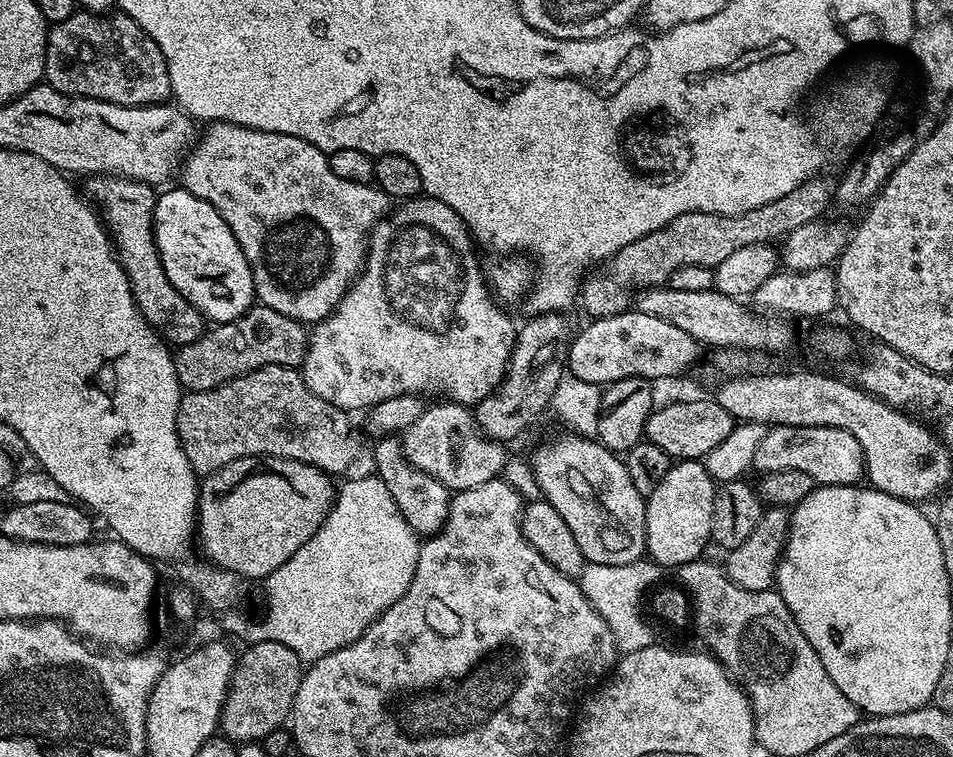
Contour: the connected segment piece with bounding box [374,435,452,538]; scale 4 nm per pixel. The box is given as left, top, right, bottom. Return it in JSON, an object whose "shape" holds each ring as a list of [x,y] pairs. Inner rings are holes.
{"shape":[[[395,435],[381,436],[375,444],[376,468],[374,472],[382,482],[386,482],[386,490],[390,490],[394,498],[394,506],[398,506],[402,518],[406,518],[406,522],[415,530],[417,536],[421,538],[435,536],[446,522],[452,505],[450,489],[442,486],[442,482],[430,478],[430,474],[414,467],[404,457],[404,445]]]}

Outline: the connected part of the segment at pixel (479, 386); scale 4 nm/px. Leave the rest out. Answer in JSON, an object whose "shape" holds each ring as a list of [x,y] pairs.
{"shape":[[[417,198],[414,200],[403,201],[399,205],[400,208],[393,211],[391,214],[384,217],[372,227],[372,234],[368,238],[368,251],[364,257],[364,266],[360,269],[360,275],[353,280],[350,287],[348,287],[348,292],[345,296],[340,299],[340,305],[337,306],[329,316],[321,320],[319,324],[315,325],[308,333],[308,347],[305,350],[304,354],[304,363],[302,365],[302,375],[306,386],[318,394],[318,398],[322,398],[322,402],[330,402],[330,406],[338,406],[339,408],[344,409],[345,412],[349,414],[356,414],[356,411],[359,408],[364,408],[363,410],[371,410],[375,404],[381,404],[386,402],[386,398],[398,398],[399,396],[414,396],[417,394],[425,394],[424,392],[441,392],[441,397],[447,398],[453,404],[462,404],[465,406],[475,406],[482,402],[482,398],[486,398],[490,393],[495,392],[496,387],[504,381],[504,375],[508,369],[508,363],[512,357],[512,348],[516,345],[516,333],[518,331],[517,325],[514,323],[512,325],[512,320],[507,316],[505,309],[501,307],[498,303],[487,279],[485,269],[482,267],[480,269],[480,260],[476,257],[476,250],[478,250],[477,245],[474,243],[471,232],[469,232],[467,226],[462,222],[462,218],[454,210],[450,210],[450,206],[446,206],[446,202],[441,200],[433,200],[431,198]]]}

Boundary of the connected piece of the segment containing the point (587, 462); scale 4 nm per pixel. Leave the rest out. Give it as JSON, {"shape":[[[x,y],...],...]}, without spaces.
{"shape":[[[567,434],[561,440],[548,440],[532,456],[532,476],[540,487],[539,495],[547,500],[570,526],[570,534],[578,541],[589,564],[633,564],[646,552],[646,498],[638,494],[623,459],[605,448],[595,438]]]}

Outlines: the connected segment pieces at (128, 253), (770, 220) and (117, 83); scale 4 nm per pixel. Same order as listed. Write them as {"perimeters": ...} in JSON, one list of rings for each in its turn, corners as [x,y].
{"perimeters":[[[[111,174],[91,177],[87,184],[87,199],[98,209],[104,227],[108,229],[142,318],[146,318],[150,327],[169,345],[194,342],[206,330],[206,320],[198,309],[182,298],[182,294],[178,294],[178,290],[174,290],[174,286],[170,286],[170,278],[166,278],[166,270],[162,270],[162,258],[152,229],[152,211],[157,198],[153,185]]],[[[821,174],[811,180],[808,183],[803,184],[800,188],[790,190],[790,194],[786,194],[786,198],[777,198],[775,202],[766,202],[766,206],[758,206],[758,210],[750,210],[746,214],[741,216],[719,216],[713,212],[687,212],[682,214],[678,218],[674,218],[674,222],[670,222],[662,230],[654,230],[654,234],[646,234],[646,238],[638,238],[638,242],[630,242],[630,246],[624,246],[622,250],[618,250],[613,256],[608,257],[607,260],[603,261],[602,266],[588,281],[581,283],[578,288],[578,304],[581,304],[586,311],[589,312],[589,317],[599,318],[601,316],[613,316],[619,312],[629,311],[630,305],[633,303],[634,297],[637,292],[646,288],[659,288],[667,285],[670,274],[674,274],[674,270],[682,270],[682,266],[706,266],[713,270],[718,267],[723,260],[730,258],[730,254],[734,254],[736,250],[742,250],[744,246],[754,246],[755,244],[772,244],[773,242],[783,241],[785,236],[789,236],[794,230],[798,230],[798,226],[806,226],[806,222],[814,222],[815,220],[821,219],[825,215],[824,212],[829,207],[830,209],[834,204],[834,197],[836,195],[836,184],[833,181],[827,180],[827,175]]],[[[77,10],[70,18],[51,25],[46,38],[44,80],[67,96],[94,98],[122,106],[165,103],[171,97],[172,87],[162,50],[153,47],[130,17],[115,15],[105,18]]]]}

